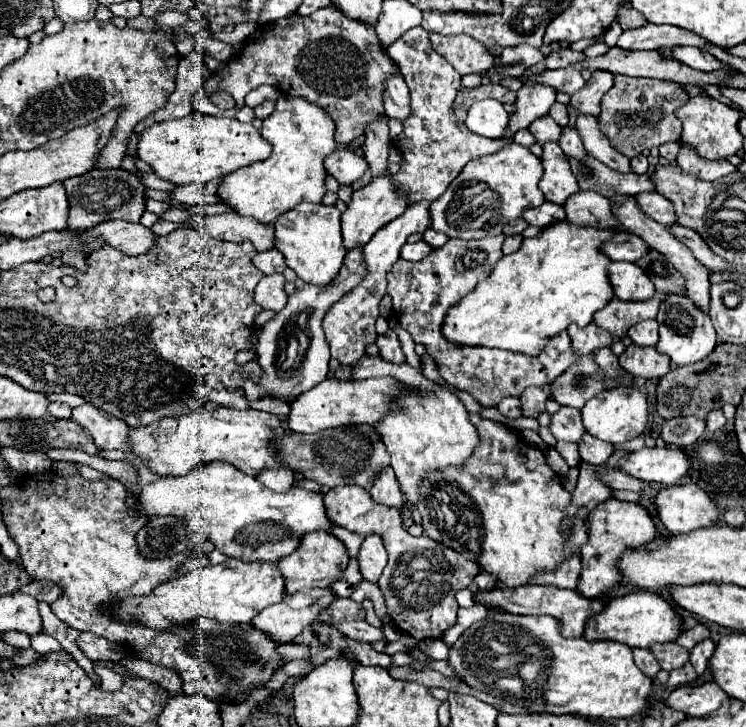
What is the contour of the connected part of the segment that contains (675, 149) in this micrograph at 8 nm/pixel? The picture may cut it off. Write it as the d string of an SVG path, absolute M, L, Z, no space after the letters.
M667 142L667 144L659 146L659 154L661 154L665 160L673 162L675 156L679 154L679 142Z

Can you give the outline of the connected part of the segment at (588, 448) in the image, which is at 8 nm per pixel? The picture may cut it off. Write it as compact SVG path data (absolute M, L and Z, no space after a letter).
M585 434L579 442L579 454L583 462L591 462L591 464L603 464L611 454L613 454L615 446L601 442L599 438L593 438L591 434Z

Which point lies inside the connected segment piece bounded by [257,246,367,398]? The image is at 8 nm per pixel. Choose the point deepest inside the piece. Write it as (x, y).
(292, 351)

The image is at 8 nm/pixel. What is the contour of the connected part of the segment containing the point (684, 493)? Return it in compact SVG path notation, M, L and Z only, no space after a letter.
M697 484L671 486L655 498L661 522L673 534L687 534L699 528L715 526L721 512L711 496Z

